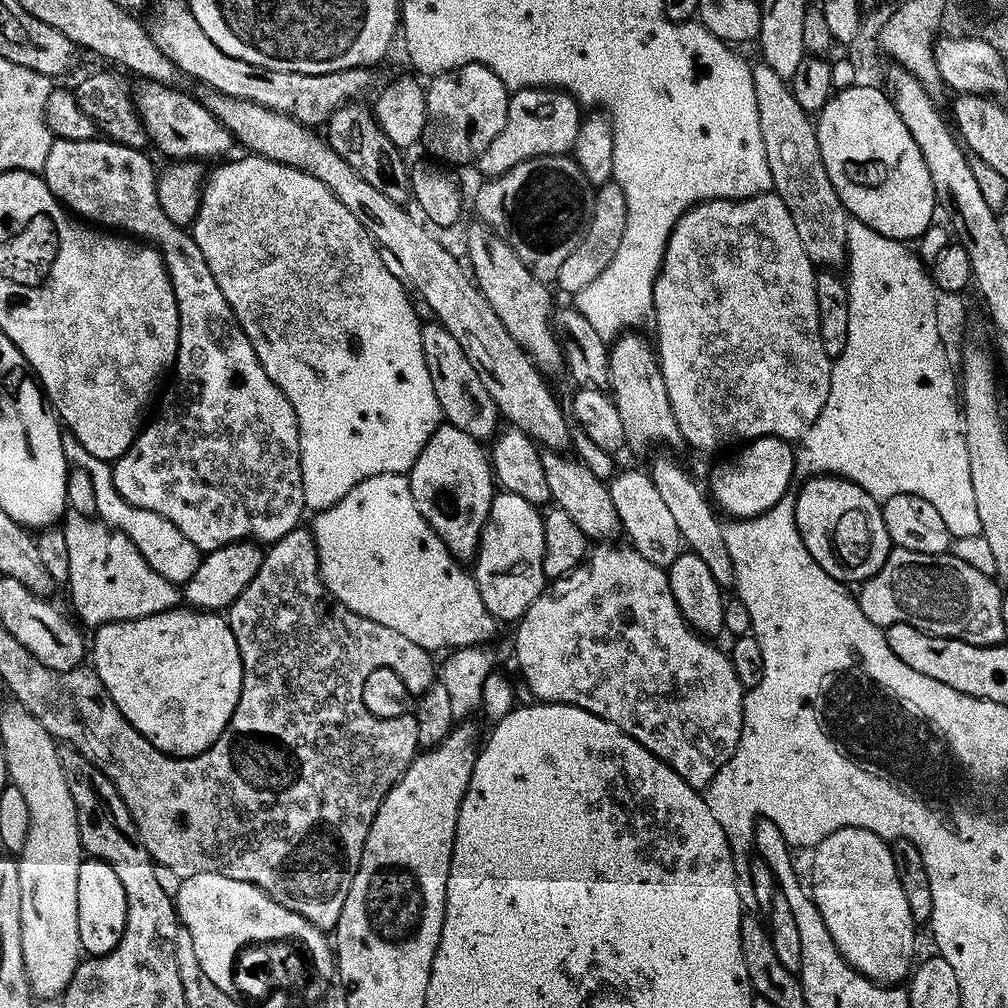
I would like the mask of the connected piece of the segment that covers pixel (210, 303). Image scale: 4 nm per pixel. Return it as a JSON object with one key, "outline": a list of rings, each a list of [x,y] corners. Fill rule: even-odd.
{"outline":[[[57,137],[53,139],[51,148],[46,158],[45,166],[42,171],[42,177],[50,191],[65,209],[76,211],[78,215],[85,216],[88,220],[93,220],[93,225],[105,224],[103,226],[108,230],[120,230],[125,228],[125,233],[133,232],[136,236],[145,236],[151,247],[160,252],[164,260],[165,270],[168,272],[168,282],[170,285],[170,296],[174,301],[174,312],[180,315],[180,337],[174,340],[174,370],[176,366],[176,377],[172,380],[172,385],[168,388],[168,393],[164,396],[164,401],[160,404],[160,413],[152,421],[143,425],[142,431],[137,435],[132,445],[111,465],[114,486],[117,487],[118,494],[126,498],[134,506],[142,510],[154,510],[154,514],[162,514],[162,518],[170,518],[190,542],[200,549],[201,553],[207,554],[218,550],[222,546],[232,544],[235,540],[251,540],[253,542],[263,542],[271,546],[277,540],[281,540],[286,534],[290,534],[301,523],[300,515],[306,512],[304,506],[304,495],[302,494],[302,466],[300,465],[300,431],[298,430],[298,418],[294,414],[294,406],[282,394],[282,390],[262,370],[261,353],[256,353],[257,345],[244,333],[244,328],[236,320],[234,310],[230,302],[218,290],[218,282],[214,282],[214,274],[210,274],[210,266],[206,266],[206,258],[202,258],[202,250],[194,242],[191,231],[185,230],[181,225],[174,223],[162,210],[162,202],[156,193],[157,171],[154,170],[148,155],[141,149],[124,147],[121,144],[115,144],[106,138],[93,138],[90,140],[70,140]]]}

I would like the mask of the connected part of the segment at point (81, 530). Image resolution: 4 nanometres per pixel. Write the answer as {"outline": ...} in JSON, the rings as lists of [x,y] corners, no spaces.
{"outline":[[[70,508],[62,518],[62,531],[69,551],[67,587],[82,624],[97,628],[110,621],[138,620],[169,612],[181,603],[181,589],[154,571],[138,548],[116,528]]]}

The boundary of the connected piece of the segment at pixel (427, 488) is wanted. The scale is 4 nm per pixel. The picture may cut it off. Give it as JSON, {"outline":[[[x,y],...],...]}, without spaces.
{"outline":[[[447,422],[441,423],[426,442],[422,454],[418,454],[411,472],[407,473],[422,518],[426,518],[450,554],[461,562],[475,557],[494,495],[490,456],[480,448],[483,448],[481,441],[466,434],[466,430],[458,430],[458,426]]]}

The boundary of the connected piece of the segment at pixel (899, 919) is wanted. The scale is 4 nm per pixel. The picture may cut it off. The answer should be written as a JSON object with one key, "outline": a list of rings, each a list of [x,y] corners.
{"outline":[[[844,827],[816,845],[812,855],[810,891],[839,952],[856,972],[862,973],[869,980],[885,986],[903,983],[914,966],[912,960],[918,930],[913,915],[910,914],[902,884],[898,882],[889,843],[873,831],[862,830],[861,827]]]}

